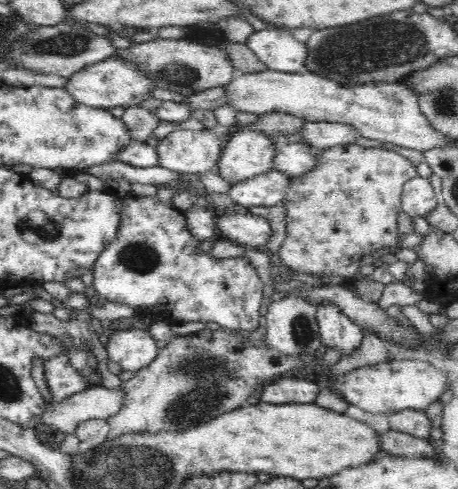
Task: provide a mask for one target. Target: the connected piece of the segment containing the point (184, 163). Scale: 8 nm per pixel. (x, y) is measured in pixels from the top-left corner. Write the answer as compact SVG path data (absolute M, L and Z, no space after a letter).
M189 129L174 130L164 139L159 139L156 149L158 166L184 174L184 177L195 178L200 174L211 175L215 171L222 146L216 135L216 130L202 129L193 131Z

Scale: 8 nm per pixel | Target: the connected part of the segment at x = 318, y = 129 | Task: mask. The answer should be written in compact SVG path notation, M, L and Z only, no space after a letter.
M303 120L302 130L298 133L304 144L318 151L340 144L356 143L360 136L351 124L314 120Z

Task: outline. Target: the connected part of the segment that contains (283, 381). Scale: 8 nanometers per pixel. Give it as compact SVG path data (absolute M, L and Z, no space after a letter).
M285 374L264 387L260 400L270 404L314 403L321 385L316 381L297 379Z

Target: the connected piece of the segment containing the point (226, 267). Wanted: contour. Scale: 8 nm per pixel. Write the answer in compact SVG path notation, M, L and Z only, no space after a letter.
M135 194L126 195L126 214L124 214L124 222L122 222L122 228L120 228L120 234L118 234L118 240L114 244L110 244L102 254L97 258L96 266L94 268L94 288L97 291L98 297L104 302L118 302L118 304L127 304L128 306L143 308L148 314L149 309L159 303L158 307L160 314L170 324L187 322L187 321L200 321L208 323L210 325L234 329L240 333L247 334L258 330L263 324L264 320L264 284L260 281L255 268L245 259L245 257L235 257L230 259L223 259L217 261L210 254L205 253L203 255L196 254L195 249L197 244L191 238L190 232L187 230L185 216L179 212L173 206L164 206L156 197L137 197Z

